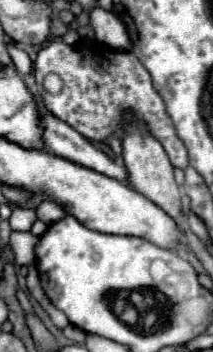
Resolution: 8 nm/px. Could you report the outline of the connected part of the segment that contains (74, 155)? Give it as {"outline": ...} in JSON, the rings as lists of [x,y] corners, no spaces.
{"outline":[[[42,115],[40,125],[44,127],[44,143],[50,151],[54,151],[54,155],[118,181],[128,179],[128,171],[124,165],[110,159],[68,123],[56,119],[54,115]]]}

